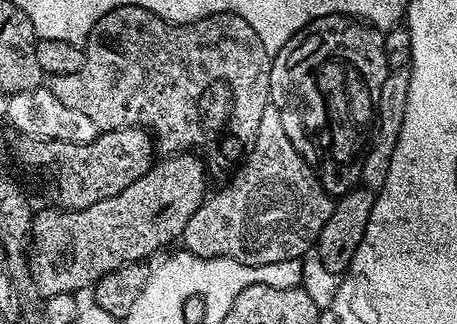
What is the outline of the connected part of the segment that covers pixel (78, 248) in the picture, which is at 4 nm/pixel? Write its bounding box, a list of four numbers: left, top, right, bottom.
[27,151,208,299]

